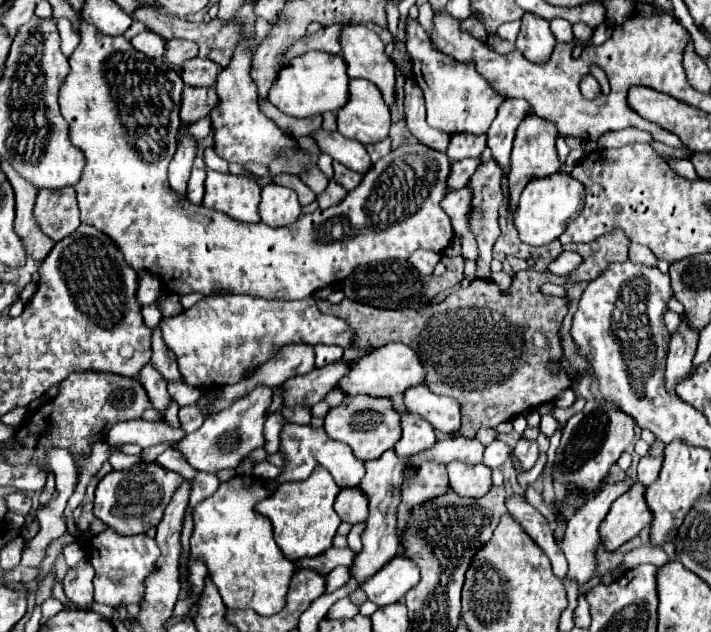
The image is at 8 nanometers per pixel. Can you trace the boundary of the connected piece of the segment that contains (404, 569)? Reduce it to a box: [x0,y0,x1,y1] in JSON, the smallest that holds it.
[363,557,419,607]

